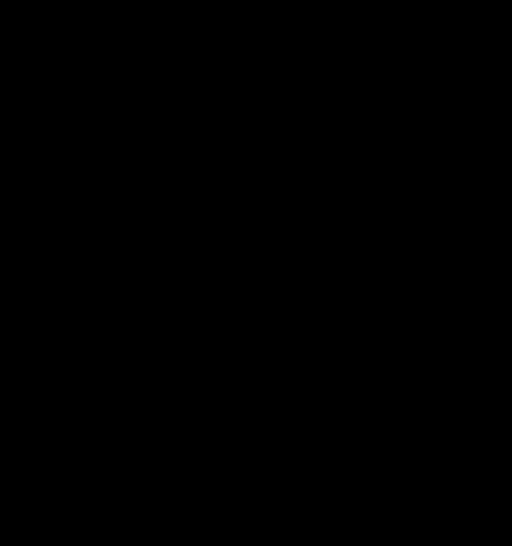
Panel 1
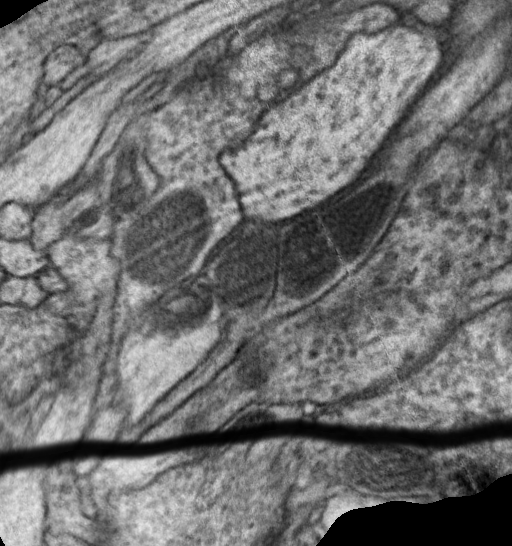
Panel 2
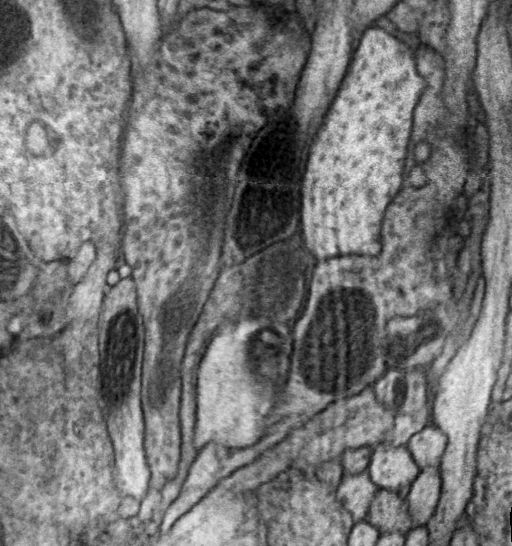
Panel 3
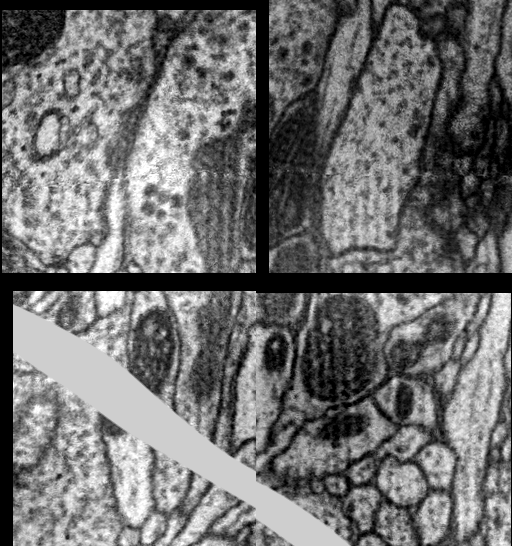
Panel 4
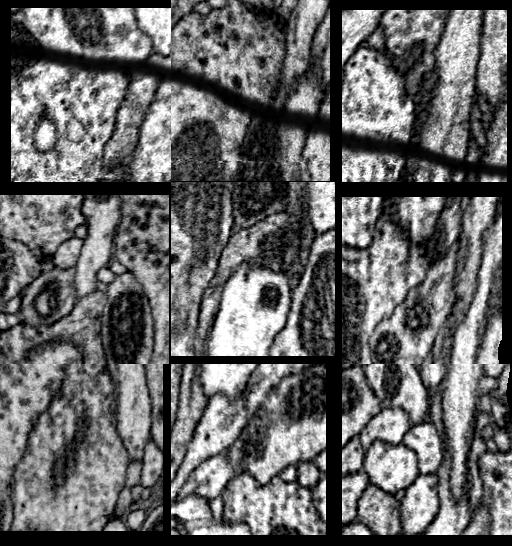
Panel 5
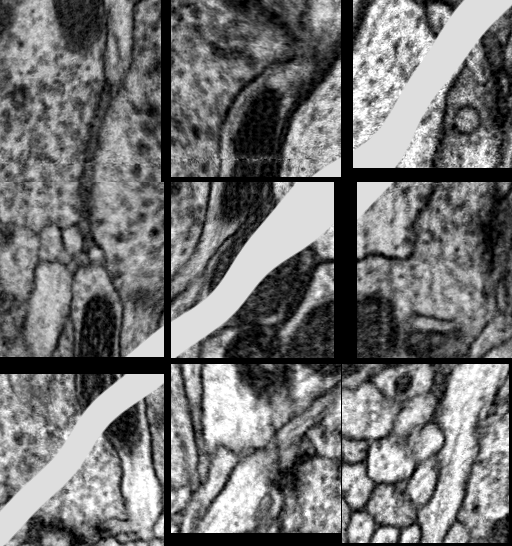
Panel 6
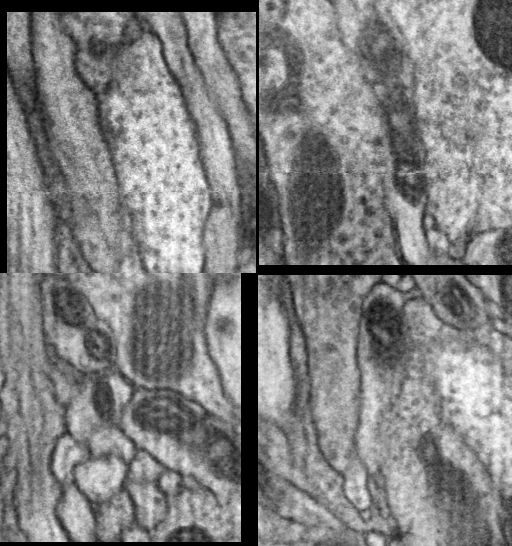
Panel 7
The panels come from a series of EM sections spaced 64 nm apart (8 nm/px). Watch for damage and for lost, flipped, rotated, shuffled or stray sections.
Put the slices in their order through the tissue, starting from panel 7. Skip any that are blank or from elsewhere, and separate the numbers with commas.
7, 5, 4, 3, 2, 6

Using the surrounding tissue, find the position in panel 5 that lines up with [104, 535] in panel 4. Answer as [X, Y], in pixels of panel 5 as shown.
[108, 478]

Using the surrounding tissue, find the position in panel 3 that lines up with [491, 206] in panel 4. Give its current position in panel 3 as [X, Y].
[475, 207]

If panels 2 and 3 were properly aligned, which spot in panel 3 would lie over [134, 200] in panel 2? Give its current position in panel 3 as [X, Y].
[391, 343]

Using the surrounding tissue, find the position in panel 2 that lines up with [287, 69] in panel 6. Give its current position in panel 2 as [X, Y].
[410, 163]

